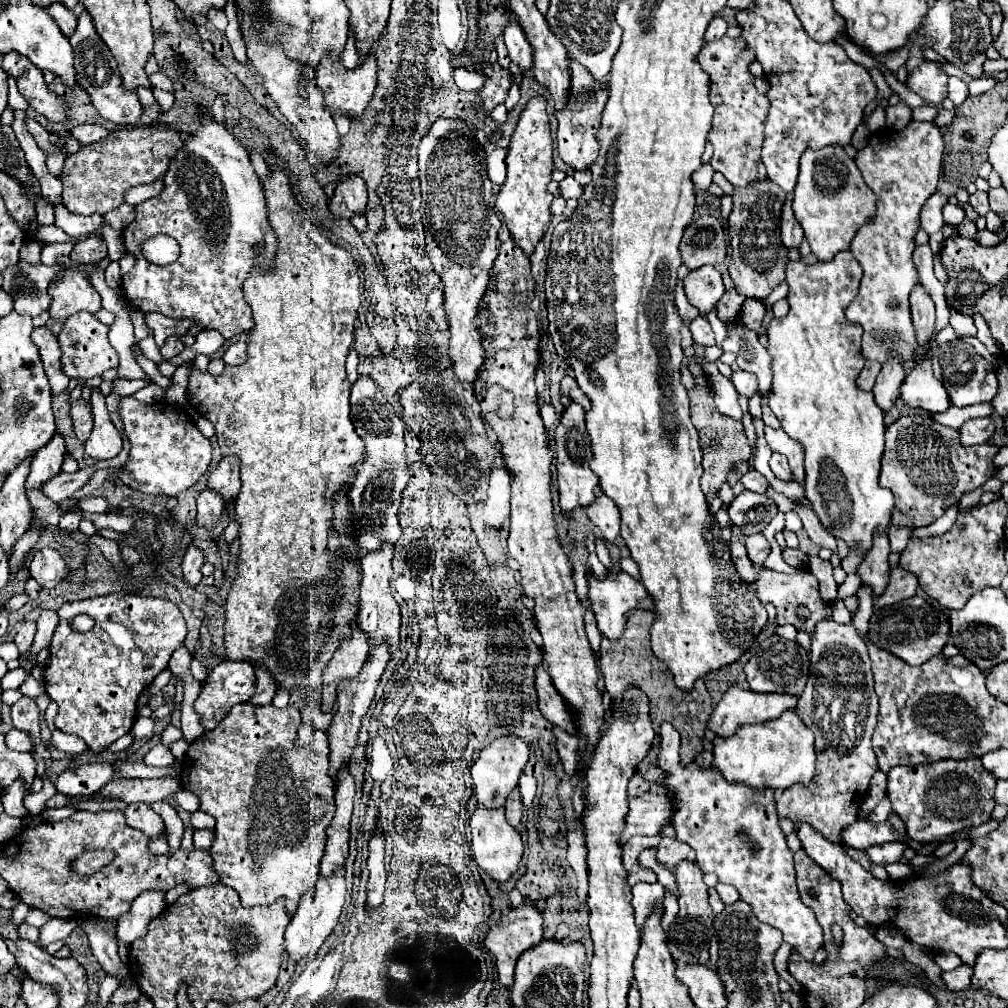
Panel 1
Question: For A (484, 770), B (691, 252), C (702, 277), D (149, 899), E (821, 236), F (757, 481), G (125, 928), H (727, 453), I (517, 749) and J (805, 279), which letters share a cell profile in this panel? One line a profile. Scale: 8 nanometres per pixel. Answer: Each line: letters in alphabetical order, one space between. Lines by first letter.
A I
B
C
D G
E
F
H
J

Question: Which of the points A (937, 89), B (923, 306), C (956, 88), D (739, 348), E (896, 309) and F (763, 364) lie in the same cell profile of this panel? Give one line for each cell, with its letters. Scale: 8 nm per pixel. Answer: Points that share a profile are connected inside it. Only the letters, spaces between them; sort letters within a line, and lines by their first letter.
A
B
C
D F
E

